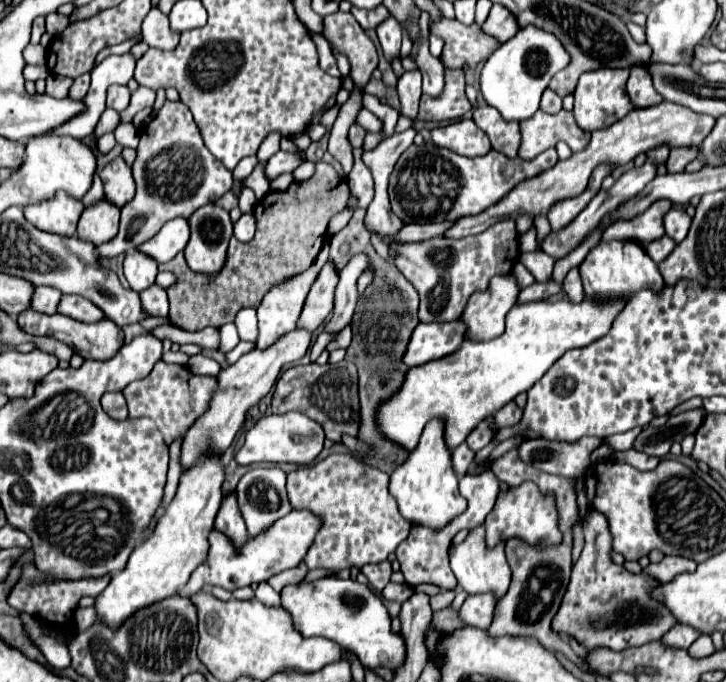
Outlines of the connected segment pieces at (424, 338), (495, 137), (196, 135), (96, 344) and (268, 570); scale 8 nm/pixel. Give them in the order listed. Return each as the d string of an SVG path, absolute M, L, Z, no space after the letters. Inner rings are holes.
M459 321L451 323L419 323L409 339L403 355L403 365L415 367L433 359L451 355L463 343L465 327Z
M495 107L473 109L473 121L487 133L491 147L507 157L515 157L519 149L519 125L515 121L505 121Z
M165 101L165 105L159 109L159 113L141 129L141 141L137 147L137 159L131 165L133 169L133 179L137 183L137 193L135 197L121 209L121 227L115 239L111 239L109 243L103 243L97 247L97 257L117 257L123 255L131 249L137 249L141 243L145 243L147 239L151 239L161 227L163 223L175 219L175 217L183 217L189 219L199 207L203 205L211 205L215 203L219 197L223 197L231 187L233 187L233 175L229 169L225 169L213 155L211 151L205 147L201 133L193 121L191 111L181 103L181 101Z
M27 309L17 317L17 323L29 335L47 335L47 337L55 337L55 339L67 343L83 359L107 361L125 343L123 341L123 331L115 323L111 323L111 319L101 319L99 323L81 323L81 321L75 321L75 319L71 319L67 315L61 315L61 313L43 315L43 313L37 313L33 309Z
M307 509L291 511L285 517L271 523L271 527L267 527L267 531L263 535L259 535L259 539L249 539L243 545L243 551L235 551L235 547L231 547L231 539L225 539L225 535L221 531L211 531L209 551L205 557L205 563L209 565L209 577L205 581L205 587L219 585L227 591L235 591L235 589L247 587L251 583L267 581L269 577L273 577L285 569L297 567L301 563L303 555L307 553L319 527L321 527L321 521L311 511L307 511Z

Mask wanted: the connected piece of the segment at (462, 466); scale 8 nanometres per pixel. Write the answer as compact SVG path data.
M461 443L457 449L453 449L453 469L455 469L455 473L465 475L469 465L473 463L473 457L475 457L475 453L465 443Z

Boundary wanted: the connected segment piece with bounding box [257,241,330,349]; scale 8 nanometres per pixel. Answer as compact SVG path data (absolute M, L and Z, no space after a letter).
M325 241L315 262L306 271L303 271L303 275L291 275L291 279L283 279L283 283L277 283L275 287L271 287L271 291L267 291L267 295L263 297L261 305L257 307L257 319L259 319L257 347L259 349L265 349L265 347L273 345L283 333L291 331L297 325L299 315L303 311L303 303L305 303L305 297L307 297L307 291L310 290L313 281L315 281L317 271L320 271L321 267L328 261L329 249L329 244Z

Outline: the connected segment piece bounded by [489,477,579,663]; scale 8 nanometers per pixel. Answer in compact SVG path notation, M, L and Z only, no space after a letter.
M561 477L561 507L559 507L559 527L563 531L563 543L559 547L549 547L549 549L537 549L521 539L509 539L505 543L505 553L509 567L513 571L511 587L507 595L497 603L493 621L489 625L489 635L491 637L533 637L543 647L549 651L561 651L565 653L571 661L579 661L577 649L579 647L567 647L563 641L561 633L557 633L551 627L551 619L555 617L555 611L559 611L559 603L563 601L563 595L567 591L569 575L571 575L571 545L573 545L573 535L571 529L577 521L577 503L575 503L575 491L573 491L573 481Z

